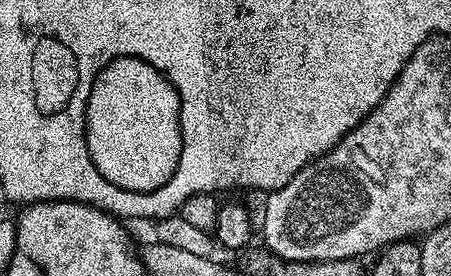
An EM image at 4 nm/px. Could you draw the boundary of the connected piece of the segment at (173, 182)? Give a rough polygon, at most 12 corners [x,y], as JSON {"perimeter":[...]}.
{"perimeter":[[145,55],[93,71],[87,153],[125,195],[177,187],[181,87]]}

